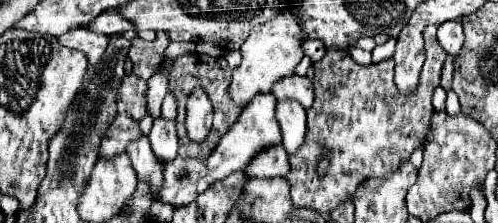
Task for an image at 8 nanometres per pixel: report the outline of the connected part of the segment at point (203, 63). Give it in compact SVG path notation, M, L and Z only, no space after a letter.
M189 53L189 55L181 55L173 61L171 69L169 69L169 91L175 93L177 97L177 109L185 109L187 103L187 95L191 93L193 87L201 85L207 89L213 107L215 107L215 119L213 119L213 129L207 135L207 141L203 143L193 143L189 141L189 137L185 137L185 129L181 129L179 137L179 153L185 157L197 157L197 159L207 159L209 153L213 151L213 147L219 143L219 139L229 131L229 127L239 119L241 107L235 105L227 93L227 87L231 83L231 69L227 65L227 61L223 57L209 57L209 55L201 55L201 53Z

